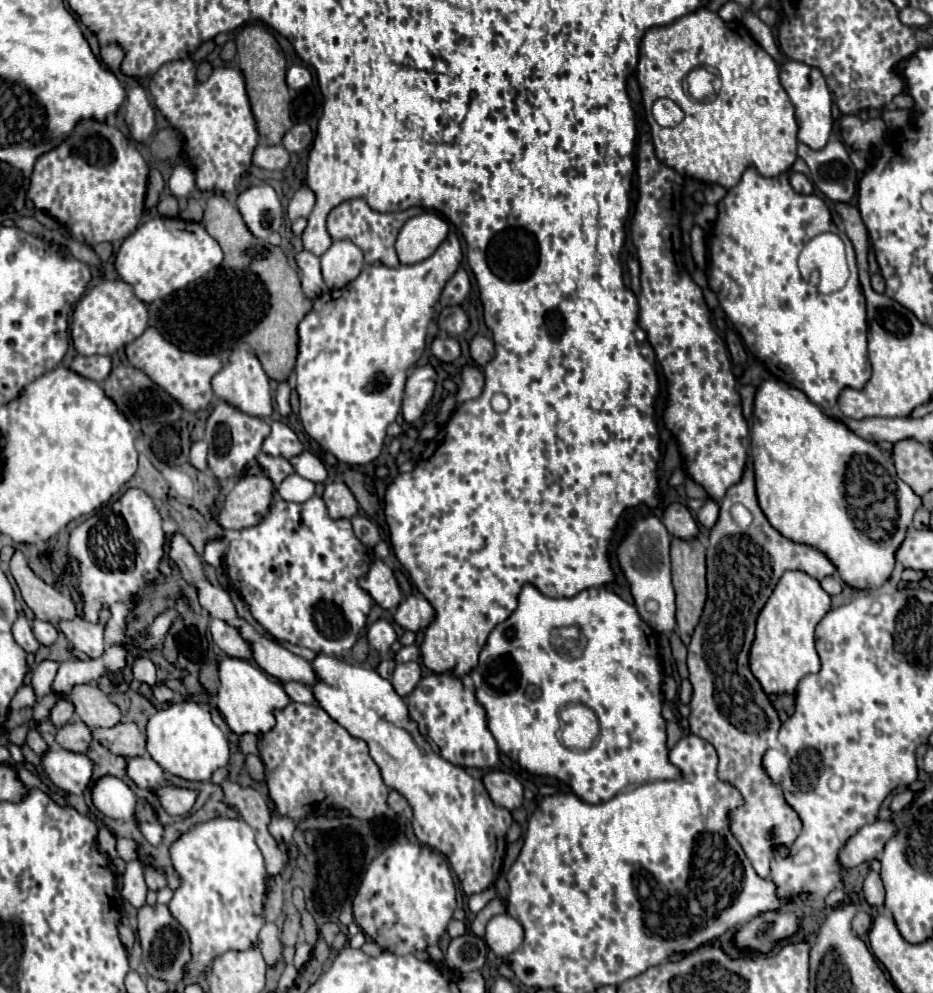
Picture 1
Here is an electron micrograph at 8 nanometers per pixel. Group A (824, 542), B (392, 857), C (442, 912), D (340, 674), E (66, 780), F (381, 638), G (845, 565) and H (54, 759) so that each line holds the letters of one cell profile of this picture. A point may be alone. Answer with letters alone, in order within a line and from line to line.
A G
B C
D
E H
F

